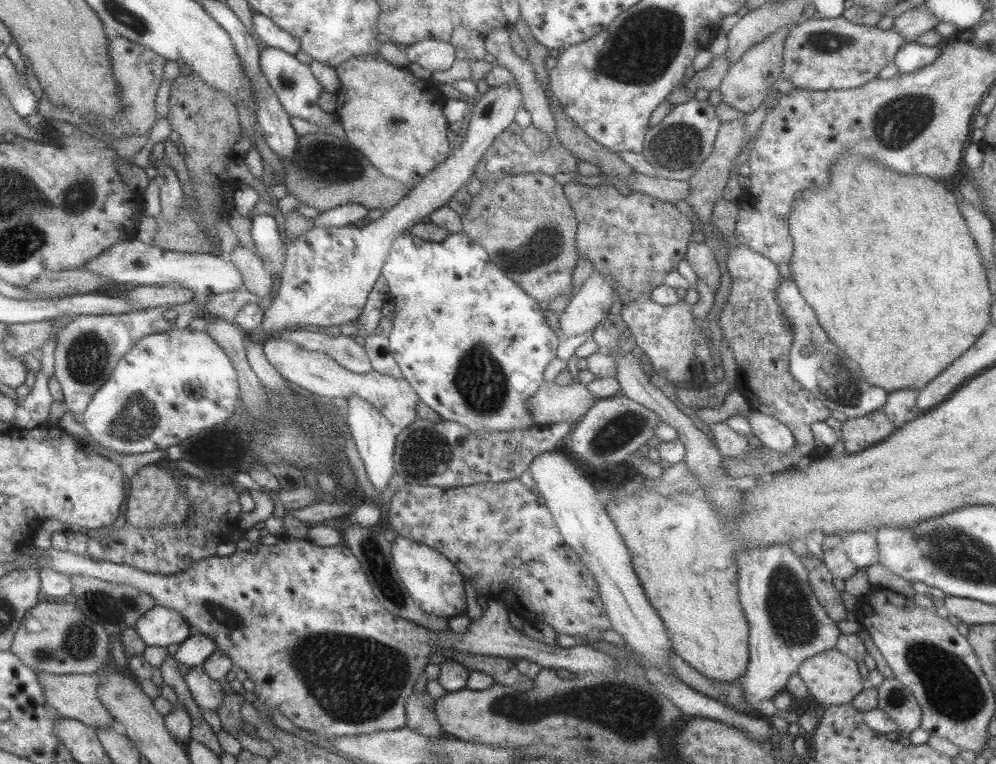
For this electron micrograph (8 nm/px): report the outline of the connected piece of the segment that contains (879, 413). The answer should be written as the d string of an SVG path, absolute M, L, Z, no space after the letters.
M881 408L859 418L847 418L842 422L838 437L844 444L845 453L853 454L869 446L873 447L887 438L894 429L895 426Z

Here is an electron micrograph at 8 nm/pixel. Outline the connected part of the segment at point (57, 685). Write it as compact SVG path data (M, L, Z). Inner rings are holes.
M35 670L35 675L42 687L47 704L55 708L61 717L77 720L93 729L107 729L114 722L96 696L96 691L100 686L99 675L95 675L95 673L55 675L37 670Z

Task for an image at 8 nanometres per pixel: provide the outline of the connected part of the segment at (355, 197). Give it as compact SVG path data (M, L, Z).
M327 132L297 135L297 152L291 164L285 158L279 158L279 161L284 170L282 184L286 192L299 199L301 204L316 210L359 204L368 210L386 211L398 204L410 191L407 185L383 176L346 138L339 138Z

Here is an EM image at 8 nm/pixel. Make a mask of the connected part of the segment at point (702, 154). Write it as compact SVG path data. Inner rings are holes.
M687 99L683 104L673 105L671 112L644 134L642 155L653 167L657 177L671 180L688 180L699 165L710 155L715 135L721 122L714 107L707 99Z

